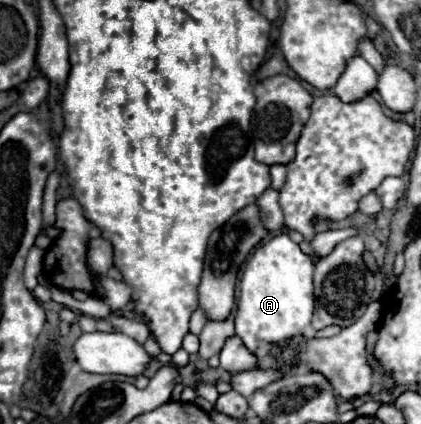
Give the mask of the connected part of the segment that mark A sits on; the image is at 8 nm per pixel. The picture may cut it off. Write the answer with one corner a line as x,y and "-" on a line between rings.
279,234
249,254
239,280
239,304
235,312
235,332
249,350
257,350
257,342
261,340
277,344
299,336
311,324
313,308
313,258
299,244
287,234

